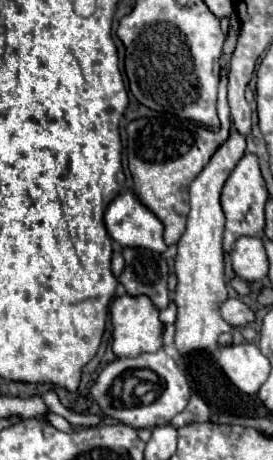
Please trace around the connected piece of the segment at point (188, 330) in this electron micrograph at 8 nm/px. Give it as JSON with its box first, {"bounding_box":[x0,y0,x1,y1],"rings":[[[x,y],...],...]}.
{"bounding_box":[173,130,245,358],"rings":[[[231,130],[229,140],[213,154],[209,164],[189,186],[191,212],[187,216],[187,230],[177,242],[177,256],[175,256],[177,288],[173,292],[173,302],[177,306],[175,346],[179,350],[179,358],[185,358],[195,350],[215,352],[219,348],[217,344],[219,334],[231,332],[231,326],[219,316],[219,306],[227,300],[225,258],[221,248],[225,216],[219,204],[219,196],[225,180],[229,178],[229,174],[233,172],[243,154],[245,154],[245,138],[239,132]]]}

